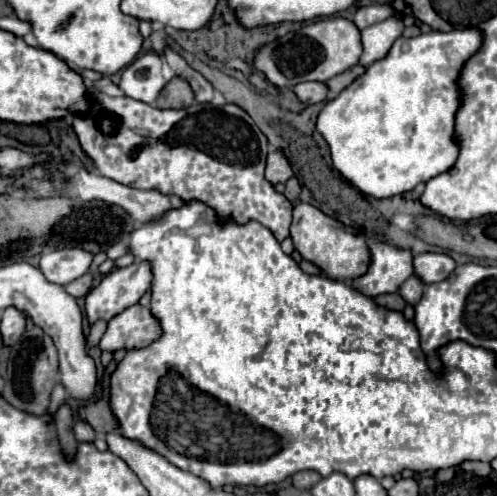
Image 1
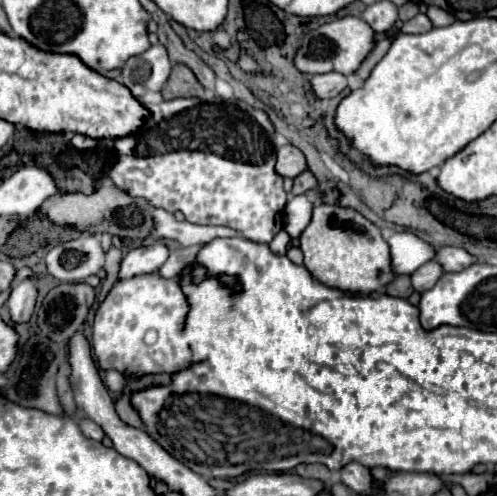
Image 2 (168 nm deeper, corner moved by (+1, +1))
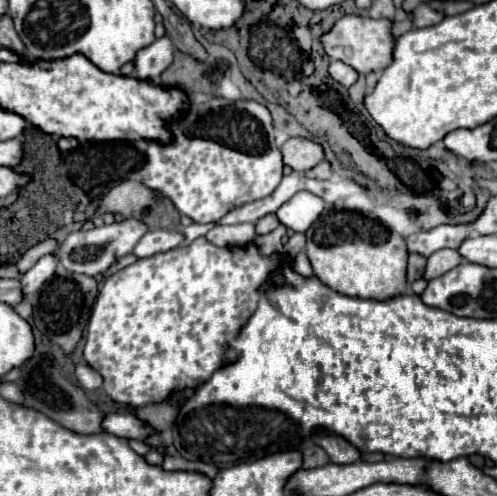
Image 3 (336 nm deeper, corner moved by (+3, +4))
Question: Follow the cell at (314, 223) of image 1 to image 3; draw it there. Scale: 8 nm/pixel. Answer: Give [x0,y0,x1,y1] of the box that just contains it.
[306,207,406,299]

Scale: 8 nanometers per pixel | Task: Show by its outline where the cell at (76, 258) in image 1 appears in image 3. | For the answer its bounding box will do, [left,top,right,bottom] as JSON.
[58,219,146,275]

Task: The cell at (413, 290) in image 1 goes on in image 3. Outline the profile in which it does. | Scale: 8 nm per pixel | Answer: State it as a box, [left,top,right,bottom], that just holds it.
[424,249,462,281]

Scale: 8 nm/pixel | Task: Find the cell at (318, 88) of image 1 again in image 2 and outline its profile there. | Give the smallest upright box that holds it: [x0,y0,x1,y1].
[312,72,348,98]

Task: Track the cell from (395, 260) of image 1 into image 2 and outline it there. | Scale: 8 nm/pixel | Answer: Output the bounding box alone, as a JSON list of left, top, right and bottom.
[388,232,436,274]

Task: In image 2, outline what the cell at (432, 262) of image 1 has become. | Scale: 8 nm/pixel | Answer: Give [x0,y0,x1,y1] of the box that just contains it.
[436,246,478,272]

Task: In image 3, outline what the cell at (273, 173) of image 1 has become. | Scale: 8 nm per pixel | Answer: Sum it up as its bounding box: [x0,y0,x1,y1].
[282,137,324,173]

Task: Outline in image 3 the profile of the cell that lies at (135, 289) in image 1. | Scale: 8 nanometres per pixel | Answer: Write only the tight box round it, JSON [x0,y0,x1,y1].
[134,229,184,259]

